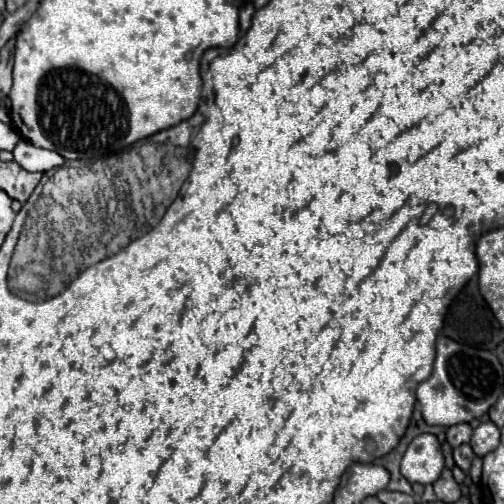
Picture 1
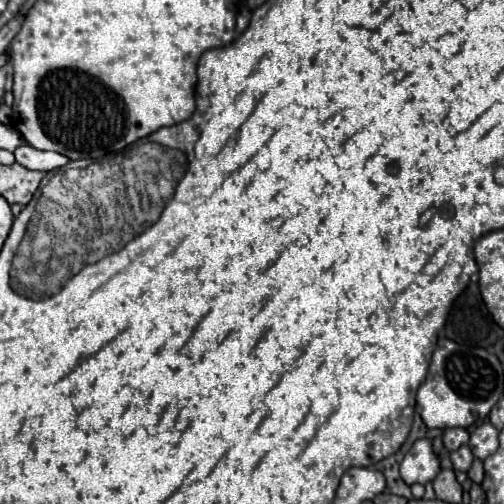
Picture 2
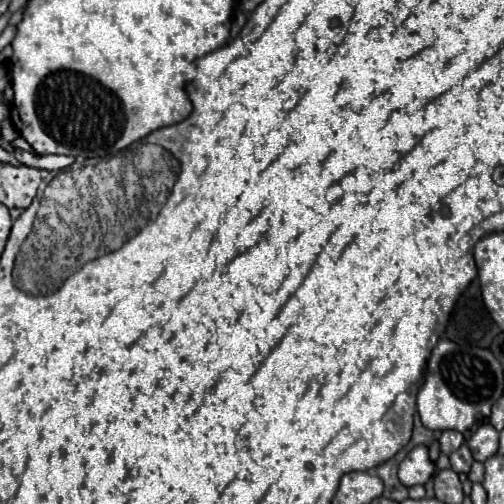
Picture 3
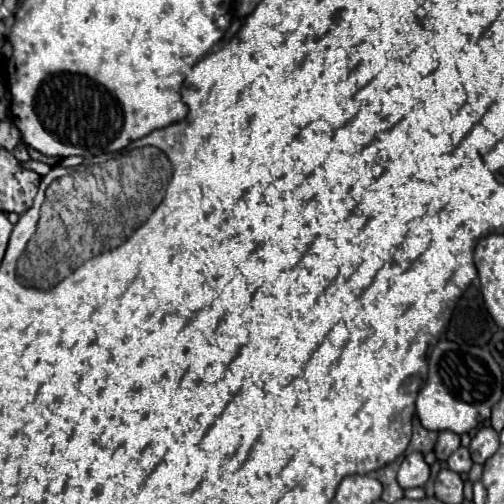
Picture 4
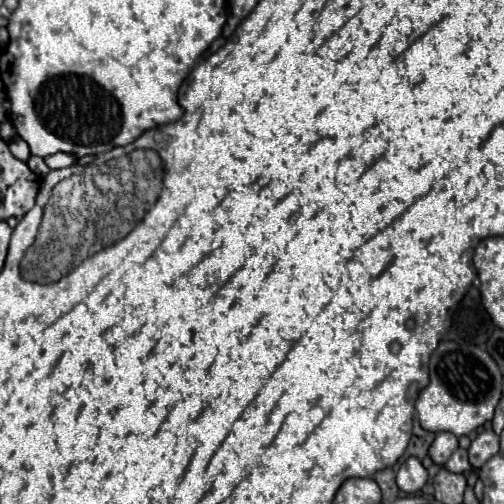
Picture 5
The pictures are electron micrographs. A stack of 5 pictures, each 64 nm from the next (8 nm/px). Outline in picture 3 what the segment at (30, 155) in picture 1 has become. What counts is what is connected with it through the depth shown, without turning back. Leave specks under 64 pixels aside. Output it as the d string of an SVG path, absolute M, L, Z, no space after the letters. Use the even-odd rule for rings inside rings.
M14 150L14 156L24 166L30 166L30 168L36 168L36 170L48 170L48 172L52 172L52 170L64 170L64 168L68 168L76 160L72 156L32 154L32 152L26 152L26 150Z

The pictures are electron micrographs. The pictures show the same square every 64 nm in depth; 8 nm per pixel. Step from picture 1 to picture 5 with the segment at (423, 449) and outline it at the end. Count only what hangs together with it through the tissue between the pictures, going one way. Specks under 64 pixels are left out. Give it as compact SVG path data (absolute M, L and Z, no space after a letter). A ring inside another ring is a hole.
M410 456L410 458L400 466L400 470L398 470L398 474L396 474L396 484L398 484L398 488L400 488L402 492L408 492L408 494L420 490L420 488L426 484L426 480L428 480L428 472L426 472L426 468L422 466L422 462L420 462L416 456Z

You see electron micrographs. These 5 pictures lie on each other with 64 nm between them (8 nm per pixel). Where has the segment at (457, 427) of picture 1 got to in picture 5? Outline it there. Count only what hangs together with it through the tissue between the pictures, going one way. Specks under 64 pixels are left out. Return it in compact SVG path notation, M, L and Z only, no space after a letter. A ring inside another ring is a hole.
M440 432L434 440L434 444L430 446L430 456L436 464L444 466L446 460L452 456L452 452L458 448L458 438L452 436L450 432Z

